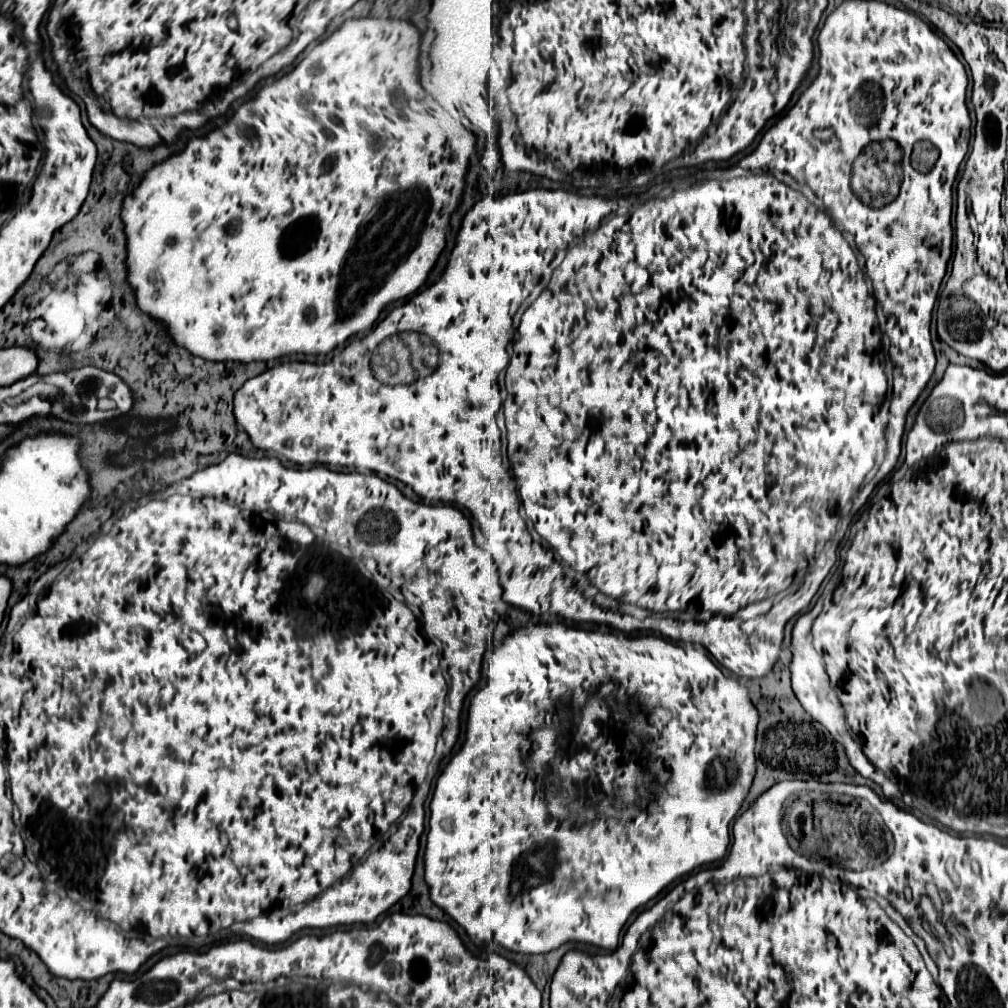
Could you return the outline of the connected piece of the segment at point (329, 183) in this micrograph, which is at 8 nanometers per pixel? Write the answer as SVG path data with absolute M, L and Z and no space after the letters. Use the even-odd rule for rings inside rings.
M370 18L344 22L338 34L320 42L292 72L262 88L254 100L242 104L234 114L234 122L228 124L230 130L218 128L204 138L192 138L184 152L156 164L142 180L142 186L132 196L126 196L122 222L128 236L128 282L136 290L140 310L166 322L168 334L178 346L212 362L274 360L296 352L328 354L350 336L364 336L386 304L414 294L426 282L444 250L448 218L460 202L476 136L422 90L416 62L418 46L420 32L410 22ZM280 82L286 82L286 104L280 98Z

